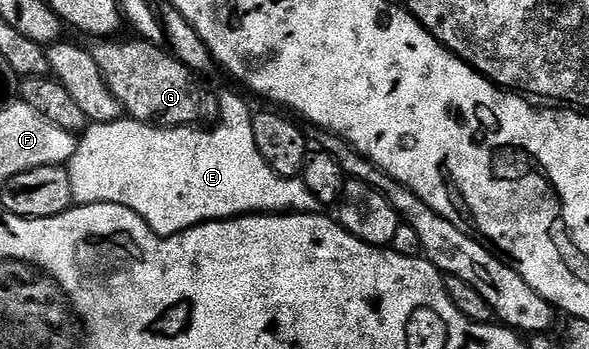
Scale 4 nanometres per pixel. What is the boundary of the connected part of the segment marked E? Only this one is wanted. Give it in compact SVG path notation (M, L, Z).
M224 92L220 96L220 120L221 124L213 132L199 132L199 127L189 126L186 128L157 128L155 124L143 124L131 118L121 118L105 124L89 123L82 135L76 141L74 154L67 162L68 177L70 178L70 190L72 199L77 205L81 204L117 204L134 210L159 236L173 236L179 232L185 232L199 224L205 224L211 220L231 220L237 216L249 214L291 214L294 212L319 213L322 205L310 190L306 190L303 179L286 178L274 174L270 166L266 166L266 158L258 154L258 146L254 146L254 126L252 125L253 109L248 109L248 104L236 92Z

